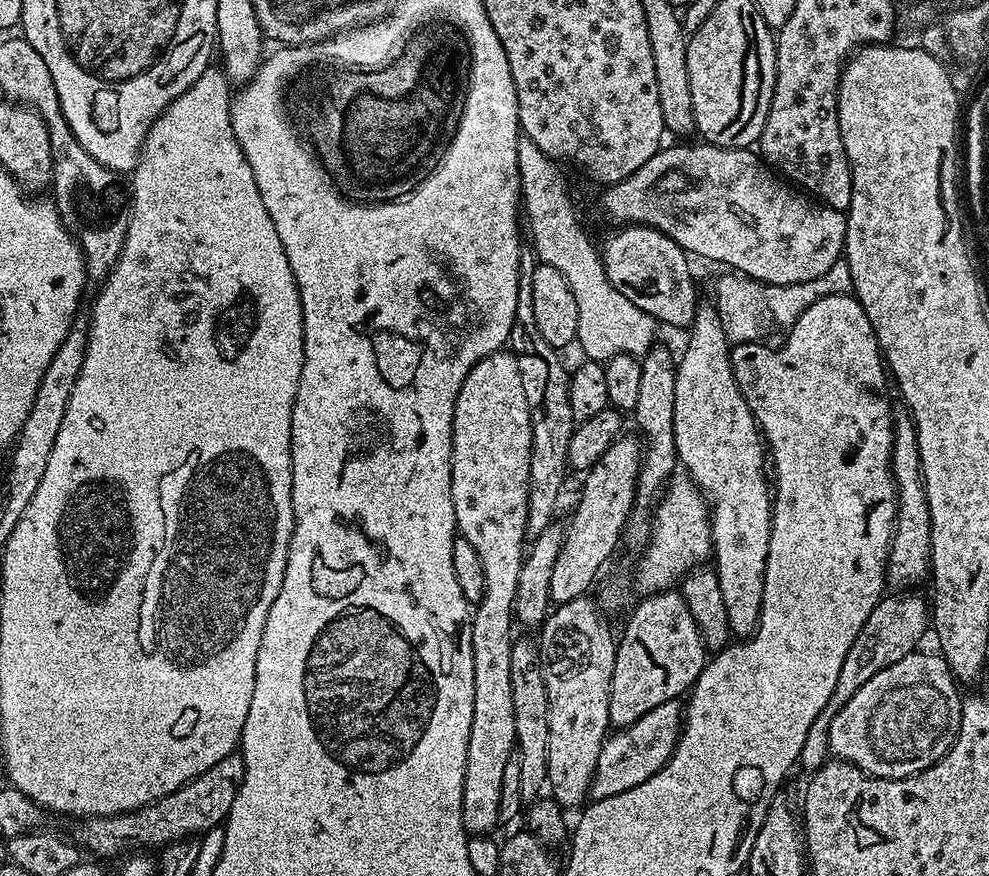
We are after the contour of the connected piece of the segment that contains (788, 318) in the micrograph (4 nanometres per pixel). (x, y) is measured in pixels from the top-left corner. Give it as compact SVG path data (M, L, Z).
M840 259L818 278L801 284L763 284L760 280L750 280L743 274L724 274L716 284L714 303L716 312L720 315L722 330L728 335L733 345L750 344L761 339L764 328L772 324L791 326L799 316L818 298L826 298L834 294L849 295L852 292L852 279L848 261Z

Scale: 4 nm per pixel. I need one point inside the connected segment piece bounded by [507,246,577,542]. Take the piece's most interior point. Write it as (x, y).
(544, 378)

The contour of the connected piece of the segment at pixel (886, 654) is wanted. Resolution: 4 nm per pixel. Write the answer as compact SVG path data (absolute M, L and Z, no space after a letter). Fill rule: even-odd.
M888 594L876 603L874 610L870 610L870 618L866 618L858 638L854 638L854 646L846 650L842 670L838 673L838 686L834 686L830 702L826 702L822 714L814 718L814 726L806 730L806 742L802 742L802 754L798 761L799 767L805 768L805 773L817 772L829 759L830 722L838 714L838 710L842 710L842 706L846 706L846 702L850 702L856 691L866 686L866 682L870 682L870 678L874 678L878 670L886 670L886 666L894 666L894 662L906 658L906 654L917 651L921 647L920 639L923 638L924 631L927 633L929 628L930 604L925 597L923 600L920 596Z

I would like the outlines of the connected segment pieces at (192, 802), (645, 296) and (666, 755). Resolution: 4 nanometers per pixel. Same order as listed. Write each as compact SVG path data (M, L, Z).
M239 751L231 752L229 756L222 758L222 762L210 766L206 774L158 798L153 804L139 808L137 812L81 819L79 843L84 843L90 851L97 852L100 856L112 856L115 852L127 853L129 850L156 850L175 840L199 837L211 828L221 827L228 819L230 806L234 806L234 798L242 786L245 774L244 757Z
M639 222L616 231L620 232L614 233L605 242L604 248L602 244L606 278L614 290L618 290L618 294L626 294L626 298L630 298L638 310L646 310L646 314L650 314L661 325L687 329L698 303L692 268L688 265L689 253L678 247L666 234Z
M675 699L662 702L662 706L654 706L654 710L642 714L638 722L613 731L598 754L591 799L614 798L618 794L626 794L626 790L634 790L634 786L642 786L646 778L654 778L654 774L658 774L658 770L662 770L662 766L666 766L674 754L683 722L684 708L681 701Z

